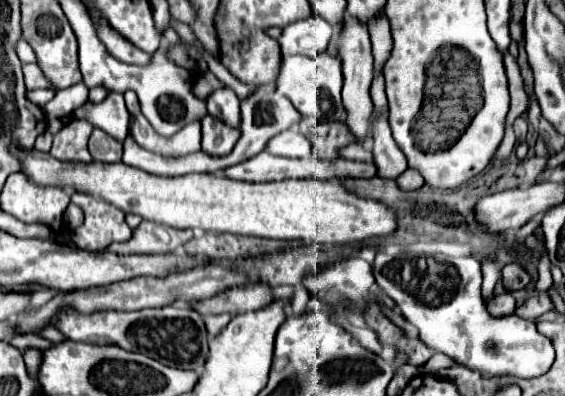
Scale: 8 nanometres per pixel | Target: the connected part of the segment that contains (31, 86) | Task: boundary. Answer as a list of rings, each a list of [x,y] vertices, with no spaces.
[[[24,64],[24,80],[26,80],[26,88],[28,90],[36,90],[36,88],[50,88],[56,92],[56,88],[52,88],[52,84],[48,84],[48,78],[40,72],[40,68],[36,64]]]

